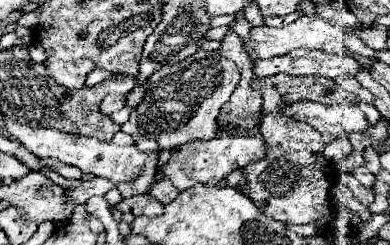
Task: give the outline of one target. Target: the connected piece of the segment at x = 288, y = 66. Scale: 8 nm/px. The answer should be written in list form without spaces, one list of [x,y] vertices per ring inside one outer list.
[[[294,49],[280,57],[256,61],[254,75],[270,77],[276,73],[290,73],[290,75],[322,75],[336,79],[340,75],[356,75],[360,67],[362,65],[350,55],[330,55],[324,51]]]

